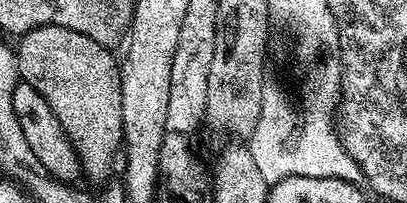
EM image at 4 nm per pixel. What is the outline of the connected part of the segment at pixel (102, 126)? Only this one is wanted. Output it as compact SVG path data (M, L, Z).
M42 25L36 27L34 30L30 30L27 33L19 36L16 43L16 56L18 59L17 76L21 78L23 82L26 82L35 88L46 100L48 107L56 109L57 115L60 115L59 121L66 121L65 127L68 127L66 135L72 135L72 140L78 143L78 146L74 149L75 155L80 162L81 172L86 172L88 176L94 181L102 181L110 173L110 168L114 165L114 156L119 156L120 150L123 148L124 142L122 140L122 70L120 68L119 58L113 57L110 54L111 50L105 45L101 45L99 41L93 41L88 35L84 35L80 31L72 31L68 27L62 27L58 25Z

